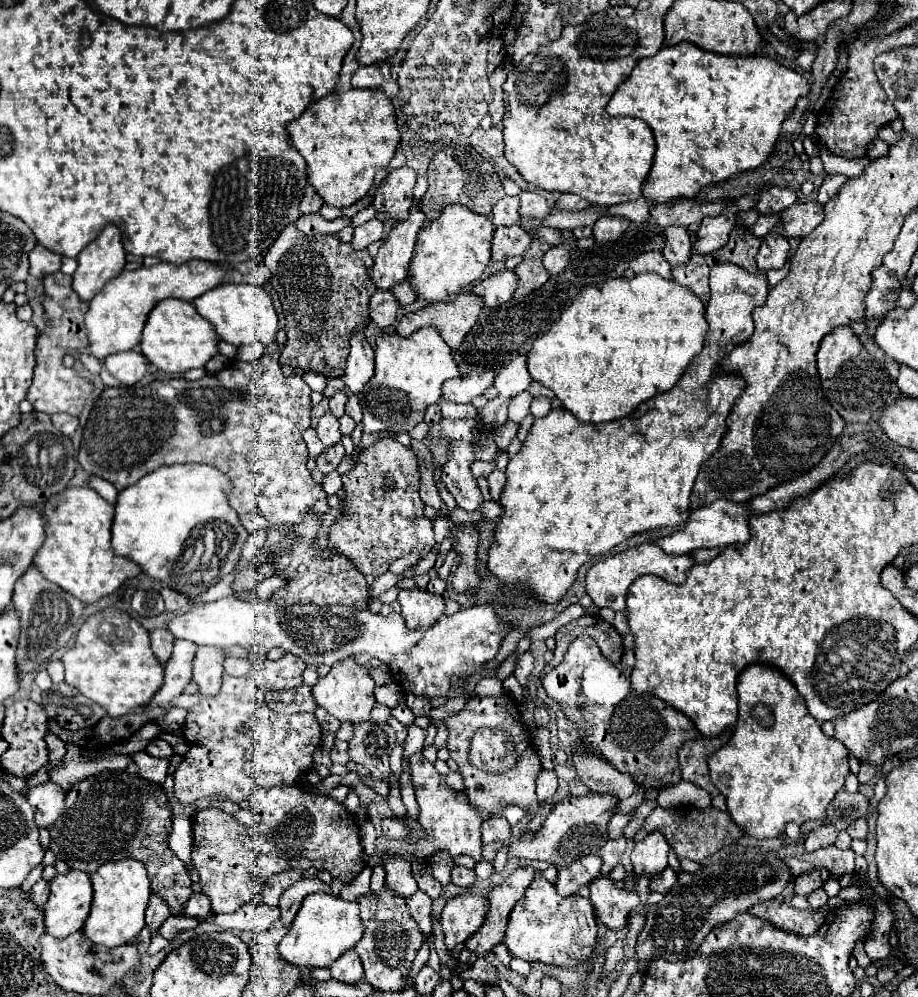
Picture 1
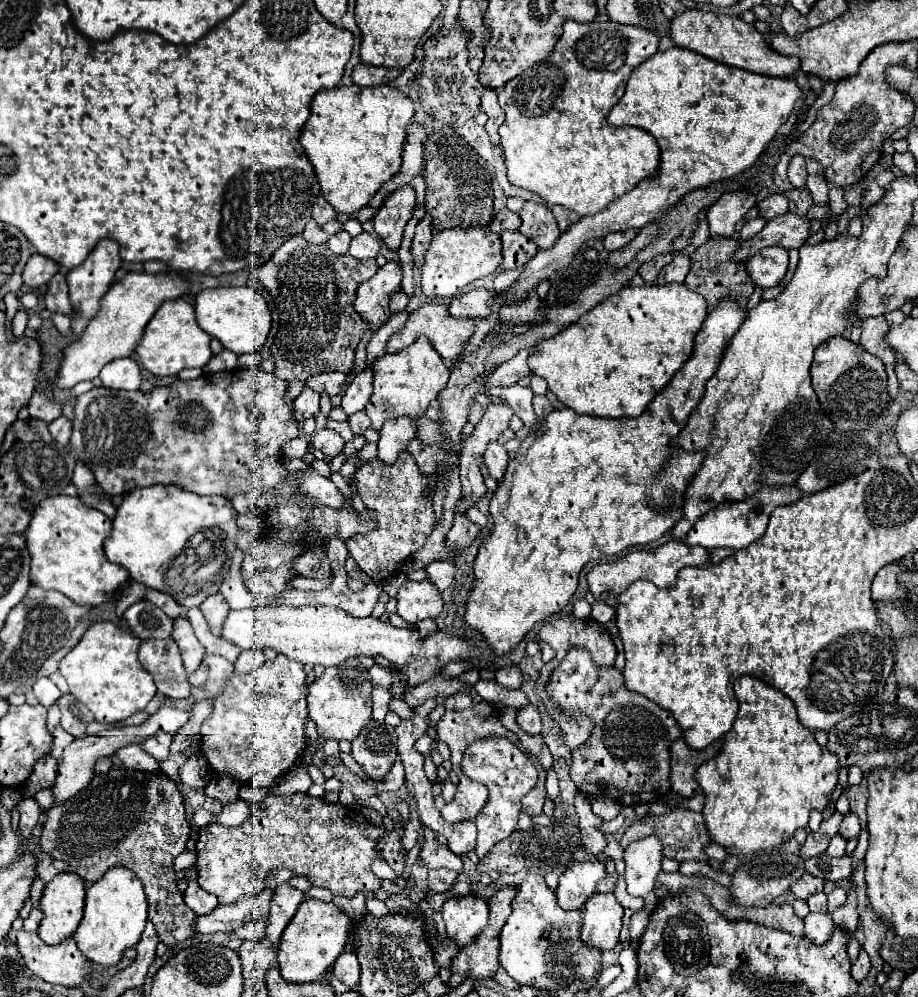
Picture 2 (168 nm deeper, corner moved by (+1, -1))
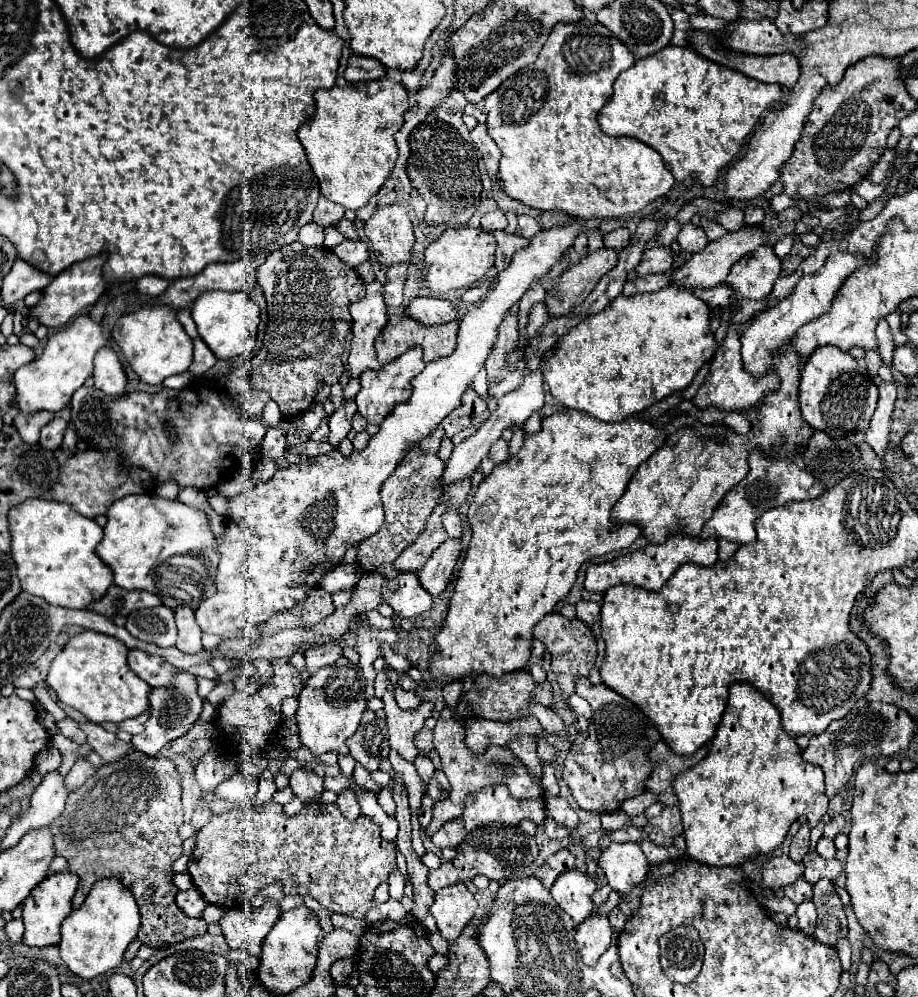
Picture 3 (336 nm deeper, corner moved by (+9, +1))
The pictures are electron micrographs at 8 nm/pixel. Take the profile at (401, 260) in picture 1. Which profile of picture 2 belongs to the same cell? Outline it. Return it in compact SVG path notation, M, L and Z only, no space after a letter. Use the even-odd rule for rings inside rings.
M391 260L381 266L373 278L363 282L357 290L355 310L369 322L371 330L381 328L389 318L389 298L401 290L403 268L399 260Z

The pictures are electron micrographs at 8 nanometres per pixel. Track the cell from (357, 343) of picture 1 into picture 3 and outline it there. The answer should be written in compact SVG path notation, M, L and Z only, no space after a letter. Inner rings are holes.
M343 402L335 410L335 414L329 416L329 444L331 446L337 448L339 442L343 438L347 438L347 434L351 430L351 418L353 418L355 412L357 412L357 408L355 408L353 402Z

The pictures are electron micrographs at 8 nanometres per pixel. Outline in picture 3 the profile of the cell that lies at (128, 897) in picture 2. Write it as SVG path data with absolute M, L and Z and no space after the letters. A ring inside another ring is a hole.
M105 878L91 888L81 908L73 910L61 926L61 942L59 952L67 968L83 978L93 980L113 968L117 968L123 960L123 952L137 938L139 930L139 908L131 892L115 878Z

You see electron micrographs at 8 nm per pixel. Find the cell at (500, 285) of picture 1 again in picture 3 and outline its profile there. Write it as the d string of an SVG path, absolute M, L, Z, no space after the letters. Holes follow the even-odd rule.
M415 296L405 308L405 316L419 320L427 326L457 320L457 308L449 300L439 300L433 296Z

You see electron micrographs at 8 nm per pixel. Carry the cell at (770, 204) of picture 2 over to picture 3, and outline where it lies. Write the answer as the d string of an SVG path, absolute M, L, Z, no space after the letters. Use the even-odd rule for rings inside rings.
M747 206L743 214L745 214L745 224L761 224L765 216L763 208L755 208L755 206Z

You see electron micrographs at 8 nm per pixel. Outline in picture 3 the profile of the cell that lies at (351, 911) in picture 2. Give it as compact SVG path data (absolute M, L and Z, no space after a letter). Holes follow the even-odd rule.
M315 898L311 900L311 908L309 910L315 912L315 916L319 920L319 926L321 926L321 932L323 932L323 936L327 936L333 930L333 926L331 926L331 914L323 906L319 906L319 902Z

